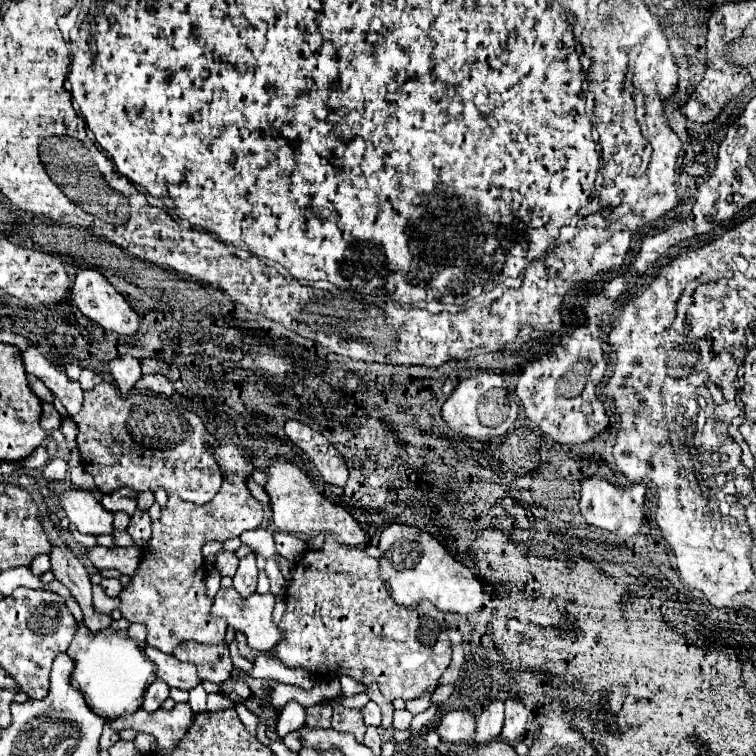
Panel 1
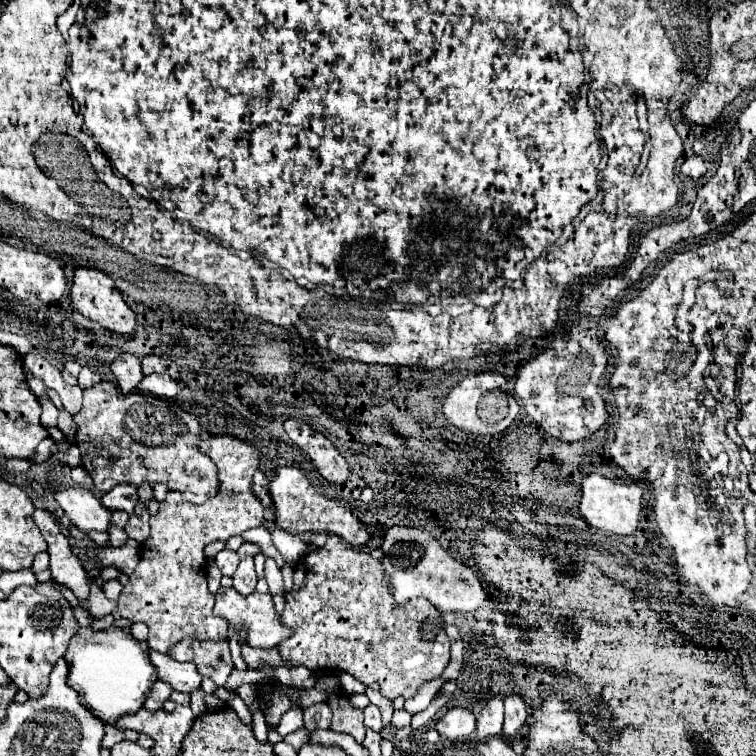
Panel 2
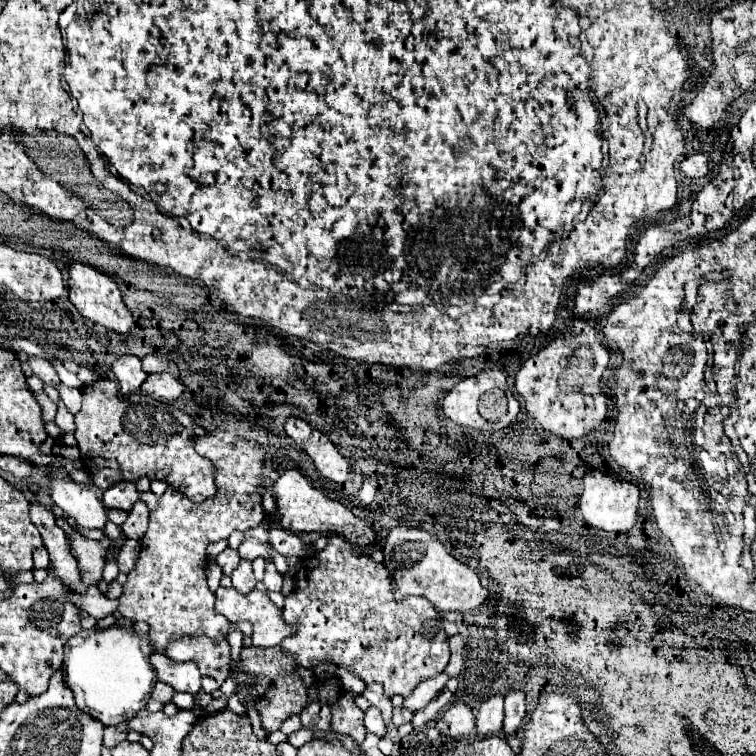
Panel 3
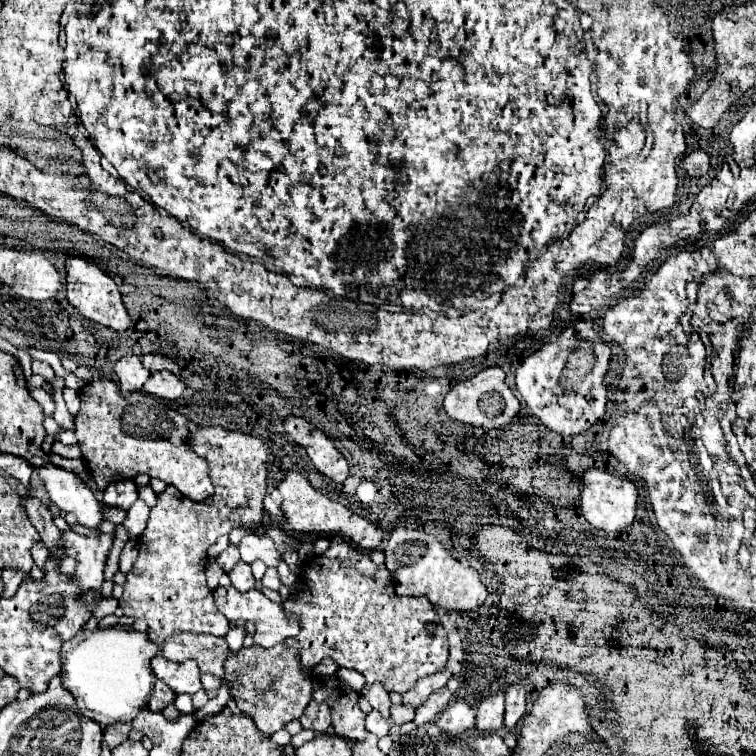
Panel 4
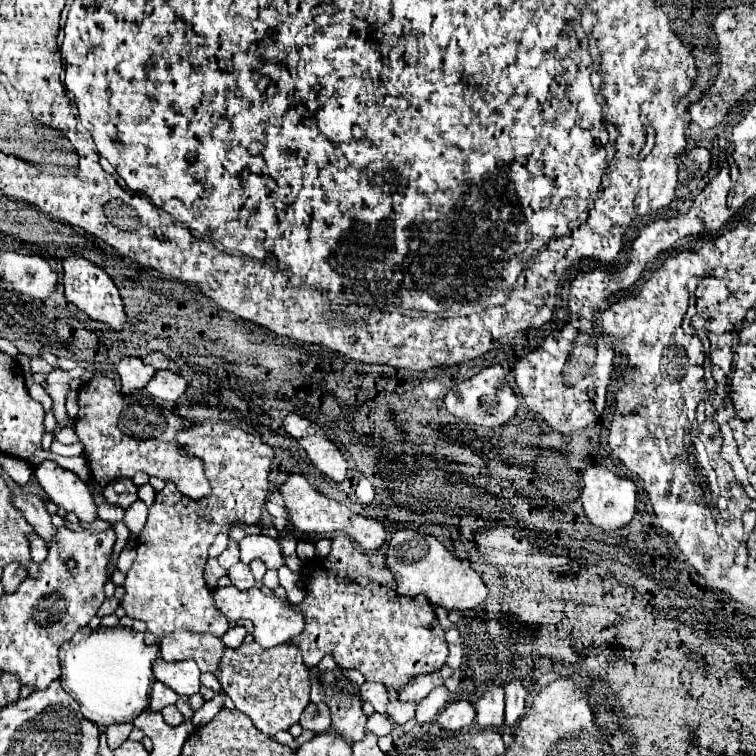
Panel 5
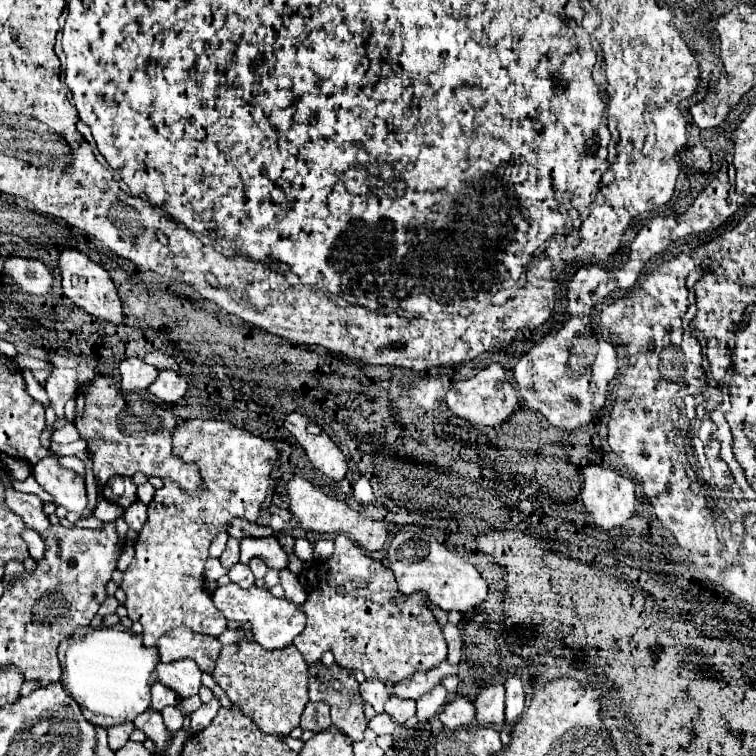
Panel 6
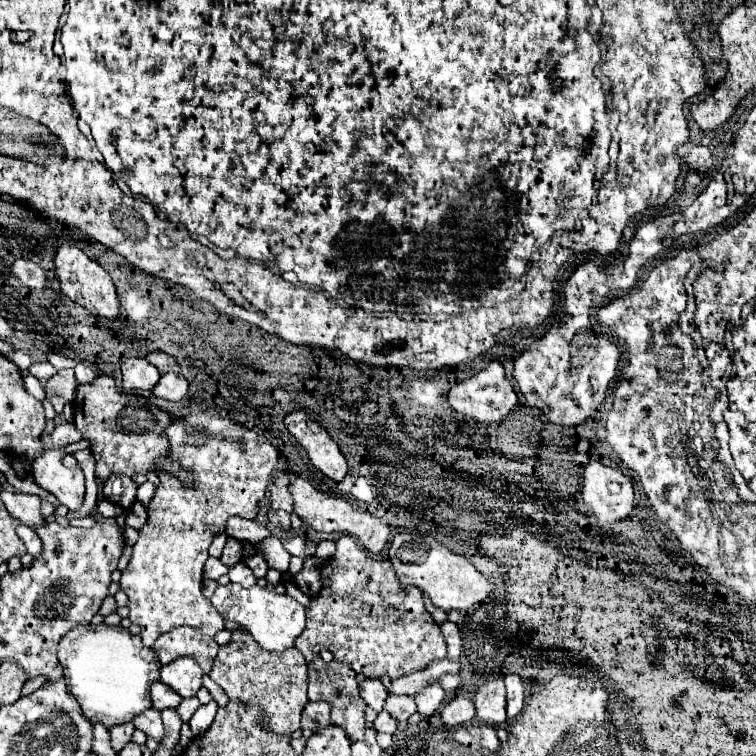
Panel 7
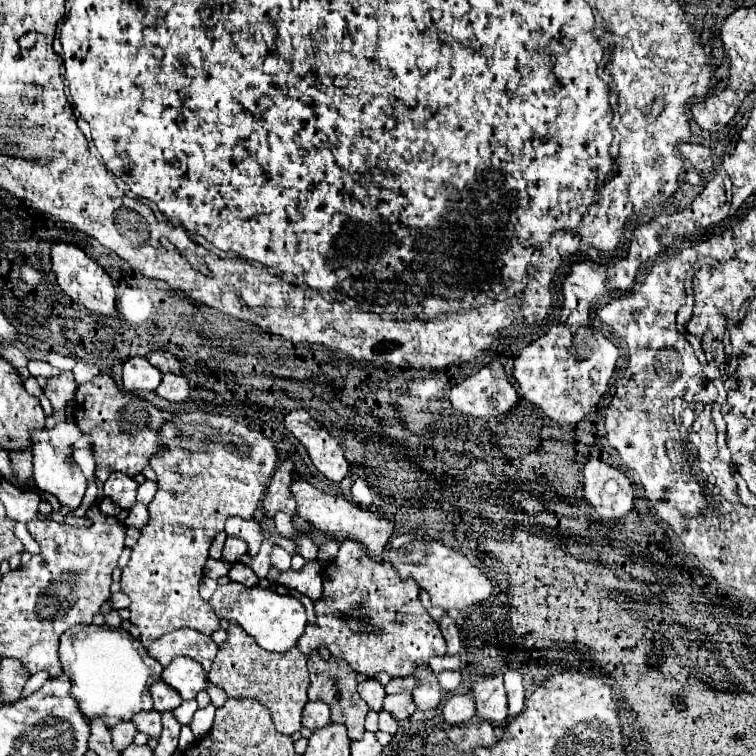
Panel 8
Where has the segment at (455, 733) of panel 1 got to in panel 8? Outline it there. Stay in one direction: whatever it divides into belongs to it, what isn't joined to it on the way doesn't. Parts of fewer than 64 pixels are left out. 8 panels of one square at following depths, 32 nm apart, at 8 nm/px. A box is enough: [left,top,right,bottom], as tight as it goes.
[442,694,476,724]

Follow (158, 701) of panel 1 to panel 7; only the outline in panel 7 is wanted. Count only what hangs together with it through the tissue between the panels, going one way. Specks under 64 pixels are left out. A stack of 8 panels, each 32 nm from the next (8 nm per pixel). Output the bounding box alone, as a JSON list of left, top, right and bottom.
[150,682,182,710]

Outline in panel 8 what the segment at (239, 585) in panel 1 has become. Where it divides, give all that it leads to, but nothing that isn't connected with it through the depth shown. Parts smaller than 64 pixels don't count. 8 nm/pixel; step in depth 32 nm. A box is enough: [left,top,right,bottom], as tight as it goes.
[228,562,254,588]

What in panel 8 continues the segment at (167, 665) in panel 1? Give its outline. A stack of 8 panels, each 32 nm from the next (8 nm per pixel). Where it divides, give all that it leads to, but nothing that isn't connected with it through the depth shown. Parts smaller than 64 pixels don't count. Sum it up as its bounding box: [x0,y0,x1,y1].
[162,656,208,700]

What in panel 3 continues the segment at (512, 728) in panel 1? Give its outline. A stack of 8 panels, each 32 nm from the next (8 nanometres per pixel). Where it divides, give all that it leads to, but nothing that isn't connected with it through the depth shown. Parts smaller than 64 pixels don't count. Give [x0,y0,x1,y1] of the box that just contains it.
[504,690,526,734]

